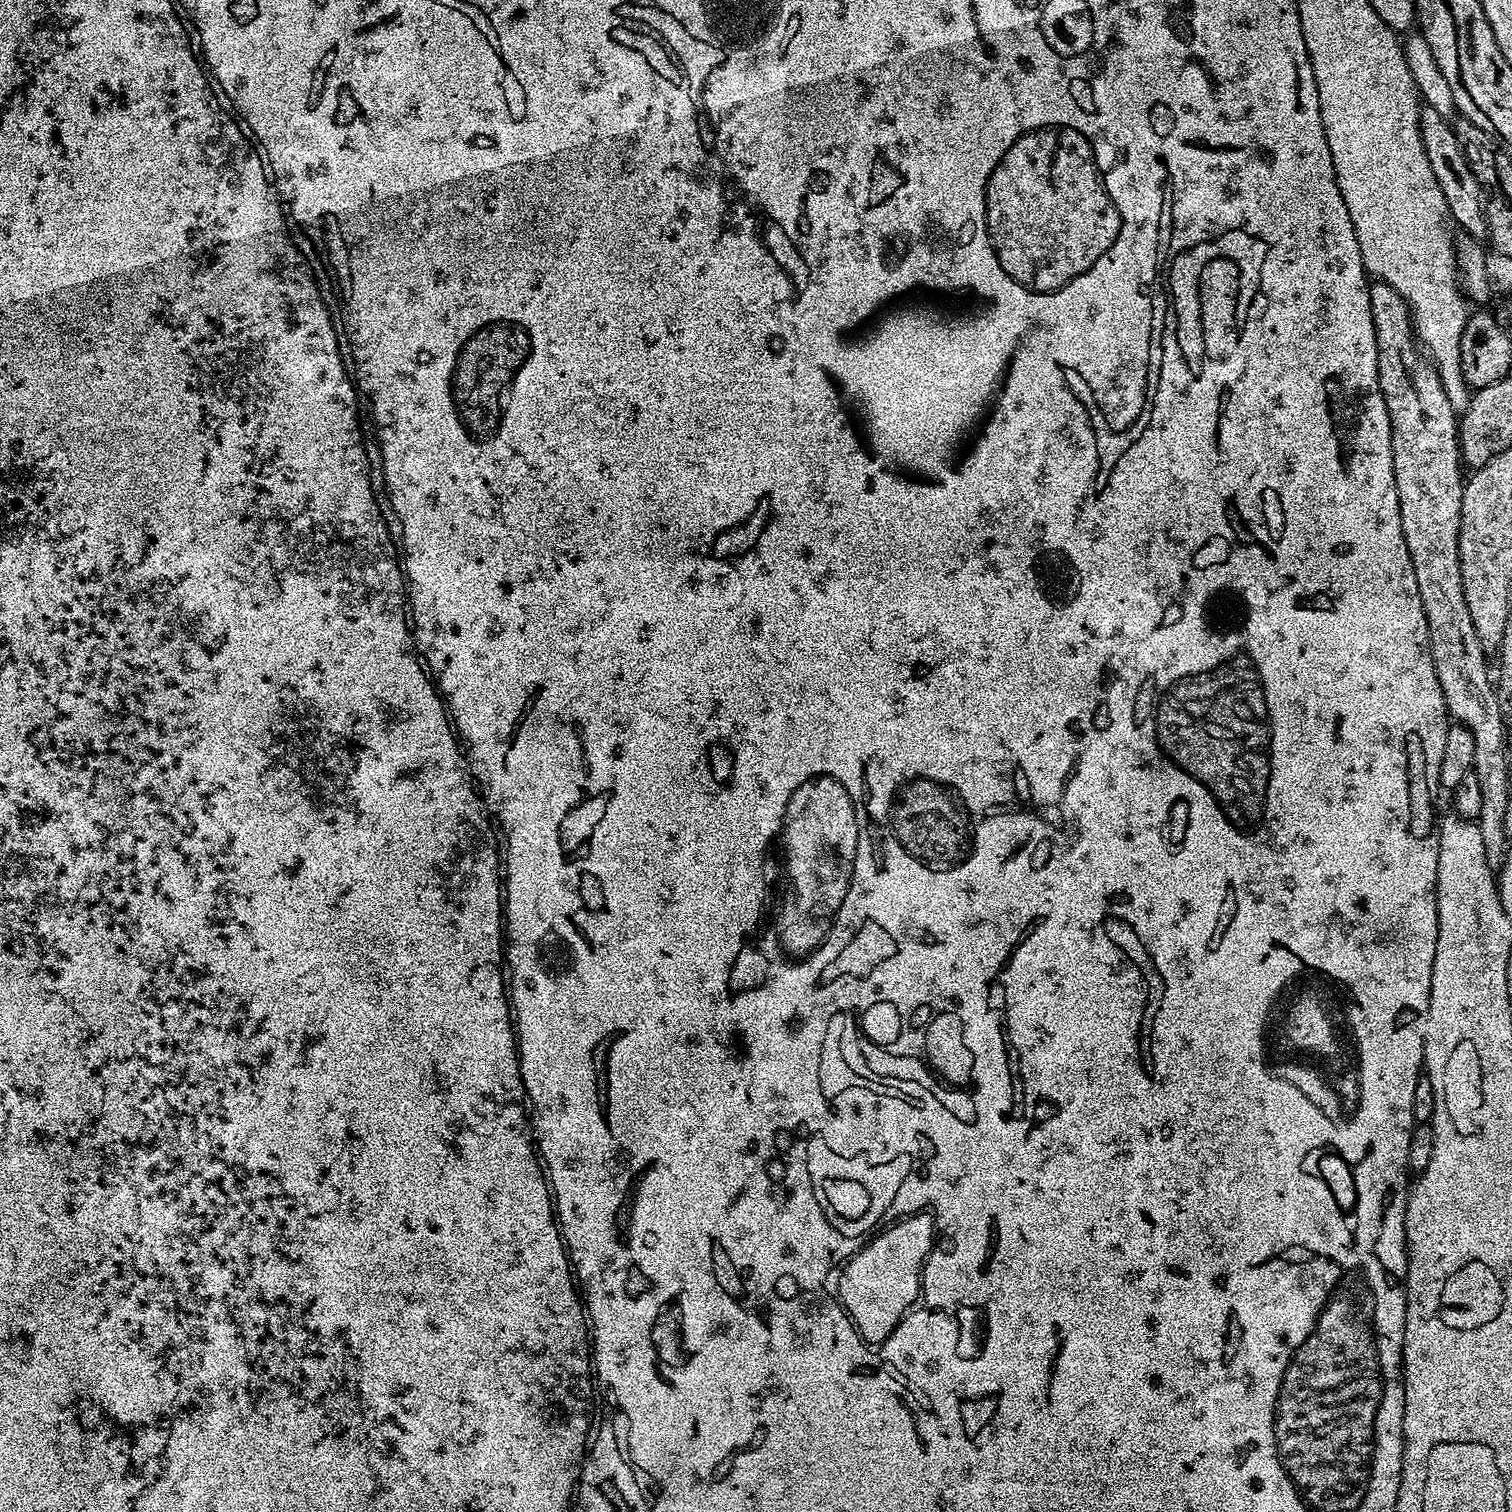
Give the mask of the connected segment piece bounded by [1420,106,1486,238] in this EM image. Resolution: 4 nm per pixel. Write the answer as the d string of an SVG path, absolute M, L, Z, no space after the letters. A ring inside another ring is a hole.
M1427 106L1420 109L1420 137L1426 150L1426 158L1430 158L1430 170L1434 170L1434 178L1438 178L1438 186L1442 186L1442 198L1446 198L1449 213L1461 224L1467 235L1477 238L1485 235L1484 210L1481 207L1480 187L1462 154L1462 146L1458 146L1456 129L1445 116L1438 114Z

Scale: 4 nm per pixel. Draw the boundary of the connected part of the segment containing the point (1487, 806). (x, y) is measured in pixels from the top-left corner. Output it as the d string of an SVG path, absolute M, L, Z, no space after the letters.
M1373 283L1370 294L1370 314L1374 318L1374 338L1378 346L1378 382L1386 410L1390 414L1392 431L1392 457L1394 458L1394 482L1398 486L1398 510L1402 518L1402 534L1406 538L1406 550L1410 550L1410 562L1414 562L1414 578L1418 578L1418 594L1422 594L1422 606L1426 610L1426 626L1430 654L1434 662L1434 674L1438 674L1438 686L1442 686L1442 698L1448 707L1449 717L1462 724L1474 734L1474 766L1472 772L1482 789L1482 814L1479 818L1482 842L1486 846L1488 865L1494 870L1504 865L1504 853L1510 838L1505 835L1502 817L1506 814L1508 792L1508 752L1504 749L1504 720L1506 714L1500 709L1493 677L1488 677L1488 664L1484 648L1478 642L1466 598L1462 594L1462 566L1458 562L1458 530L1462 518L1462 494L1465 473L1460 473L1460 437L1458 414L1446 398L1446 390L1436 372L1436 365L1422 351L1412 326L1412 311L1408 303L1388 284Z

